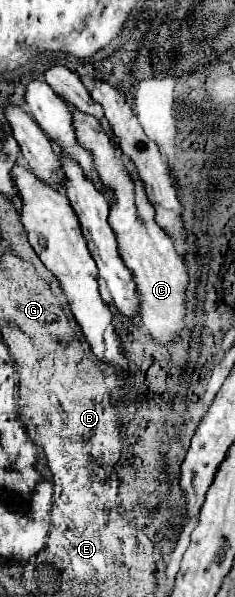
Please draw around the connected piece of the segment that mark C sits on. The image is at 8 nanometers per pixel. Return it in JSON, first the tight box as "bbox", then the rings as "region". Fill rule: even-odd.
{"bbox":[73,109,187,345],"region":[[[73,109],[77,139],[85,149],[91,149],[95,157],[95,167],[103,183],[115,189],[115,205],[111,205],[109,225],[113,227],[119,253],[125,265],[133,271],[135,283],[141,293],[141,325],[153,335],[153,339],[161,345],[169,345],[183,329],[183,317],[187,313],[187,269],[183,265],[183,257],[177,253],[173,241],[167,233],[155,223],[155,209],[145,195],[145,185],[137,175],[135,165],[121,153],[117,145],[107,137],[95,117],[79,113]]]}

